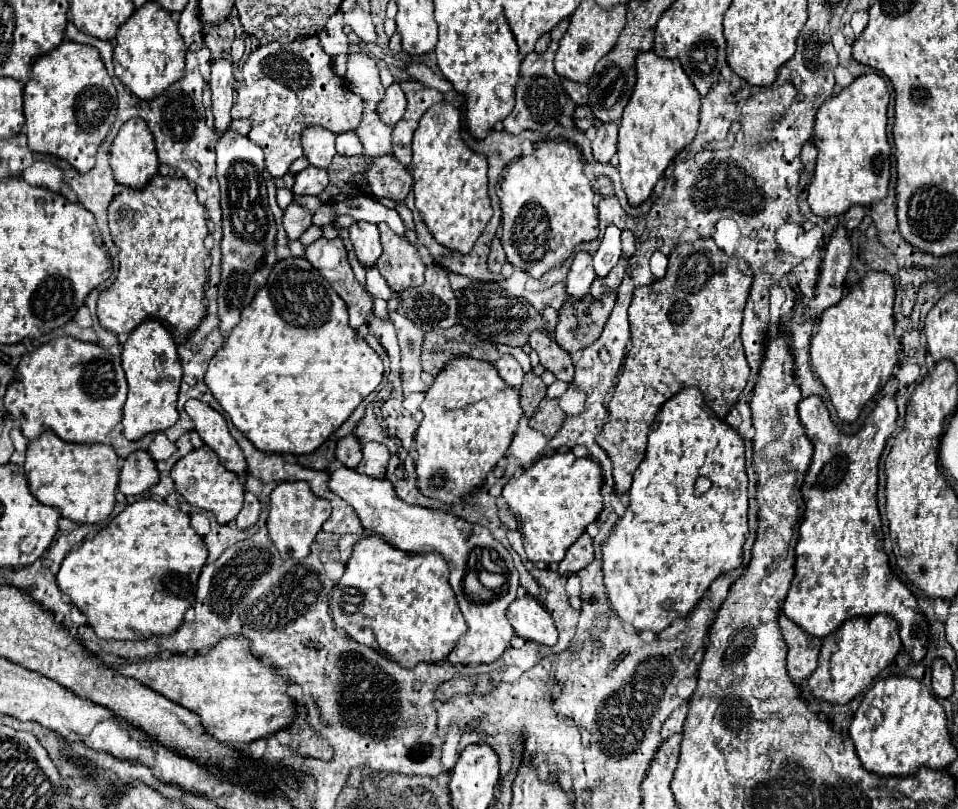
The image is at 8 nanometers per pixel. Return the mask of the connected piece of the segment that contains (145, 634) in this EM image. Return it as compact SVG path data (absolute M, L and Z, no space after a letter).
M141 498L129 504L93 540L85 540L71 550L61 564L57 584L65 596L87 616L89 626L99 638L147 640L151 636L171 636L183 622L187 608L195 602L197 578L207 562L207 546L191 528L189 516L165 500Z

